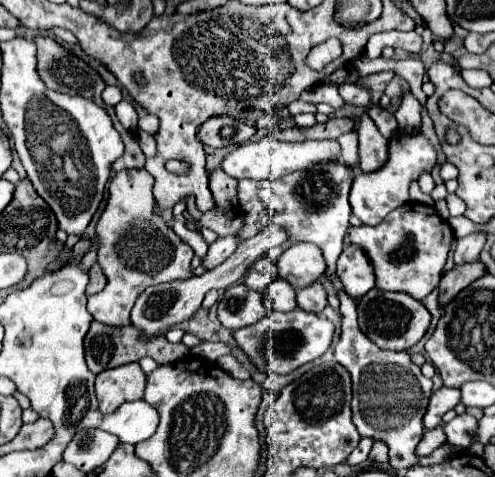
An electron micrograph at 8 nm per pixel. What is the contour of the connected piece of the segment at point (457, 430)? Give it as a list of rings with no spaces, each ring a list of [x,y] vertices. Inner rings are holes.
[[[457,415],[449,423],[443,423],[443,431],[449,443],[469,449],[473,445],[473,431],[477,427],[477,419],[471,415]]]

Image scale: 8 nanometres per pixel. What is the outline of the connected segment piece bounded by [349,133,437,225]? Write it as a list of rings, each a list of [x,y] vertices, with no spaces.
[[[397,133],[389,143],[389,159],[387,163],[373,171],[373,173],[357,173],[351,185],[349,203],[355,217],[359,217],[365,225],[377,225],[387,213],[397,209],[399,205],[407,203],[409,199],[409,183],[419,179],[423,171],[431,171],[435,165],[437,155],[435,149],[429,145],[423,133],[419,135],[403,135]]]

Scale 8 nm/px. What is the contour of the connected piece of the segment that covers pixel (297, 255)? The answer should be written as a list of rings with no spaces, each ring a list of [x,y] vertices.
[[[309,243],[291,245],[279,259],[279,277],[295,289],[313,285],[325,269],[327,265],[321,255],[321,249]]]

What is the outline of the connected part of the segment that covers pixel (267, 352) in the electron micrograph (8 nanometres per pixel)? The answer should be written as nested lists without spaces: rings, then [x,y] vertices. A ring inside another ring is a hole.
[[[293,309],[289,313],[269,311],[255,325],[233,331],[233,339],[259,371],[267,375],[269,373],[287,375],[299,369],[301,365],[313,359],[319,359],[329,349],[333,339],[333,323],[325,317],[319,317],[301,309]]]

